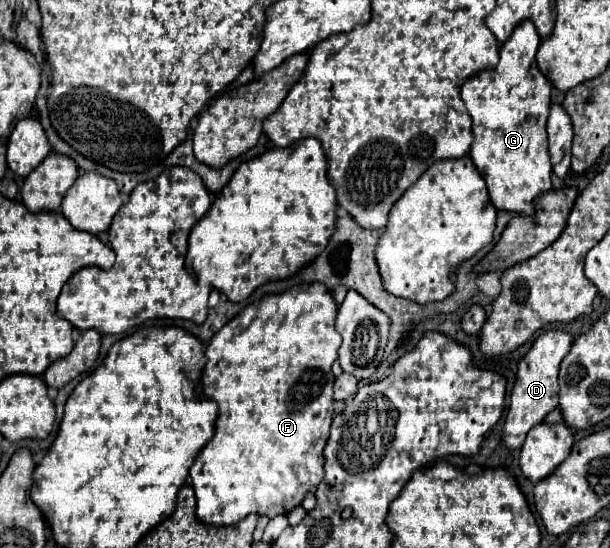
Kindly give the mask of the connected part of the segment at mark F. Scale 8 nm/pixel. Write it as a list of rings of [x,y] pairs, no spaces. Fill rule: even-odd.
[[[311,283],[311,285],[303,285],[303,287],[295,287],[291,291],[285,291],[281,295],[269,295],[253,305],[249,305],[247,309],[243,309],[235,319],[231,319],[205,347],[205,357],[207,363],[203,367],[201,373],[201,387],[203,393],[217,403],[219,413],[217,413],[217,421],[215,421],[215,435],[213,439],[205,445],[205,449],[199,453],[199,457],[195,459],[189,477],[191,477],[191,487],[195,491],[197,497],[197,519],[201,523],[209,523],[209,525],[217,525],[217,527],[227,527],[227,525],[235,525],[239,523],[243,517],[247,517],[249,513],[255,515],[265,515],[269,519],[277,517],[277,515],[285,515],[289,513],[293,507],[301,505],[301,501],[305,499],[307,493],[315,493],[317,485],[323,479],[323,447],[329,439],[329,429],[331,429],[331,421],[333,421],[333,373],[331,373],[331,363],[337,359],[337,349],[341,345],[341,335],[335,331],[335,315],[337,315],[337,305],[333,301],[333,295],[329,291],[325,291],[325,287],[321,287],[321,283]]]

